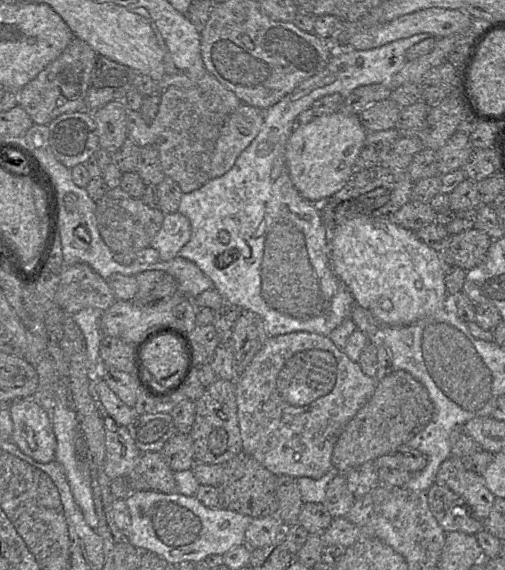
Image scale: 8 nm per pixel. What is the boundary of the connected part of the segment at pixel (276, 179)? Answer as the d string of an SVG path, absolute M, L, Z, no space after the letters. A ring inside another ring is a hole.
M420 33L370 50L335 50L321 72L299 83L279 102L265 110L260 132L227 173L211 178L197 190L183 193L178 212L189 219L191 236L178 256L195 263L210 278L226 304L257 313L264 322L268 336L300 331L329 336L345 319L351 318L355 305L352 293L332 269L327 231L320 217L319 204L305 199L289 175L286 145L294 130L296 117L324 96L334 93L346 96L360 86L390 82L404 65L406 51L414 44L432 37L431 34ZM228 249L236 250L236 259L232 259L232 263L225 268L219 268L216 256L226 255Z

